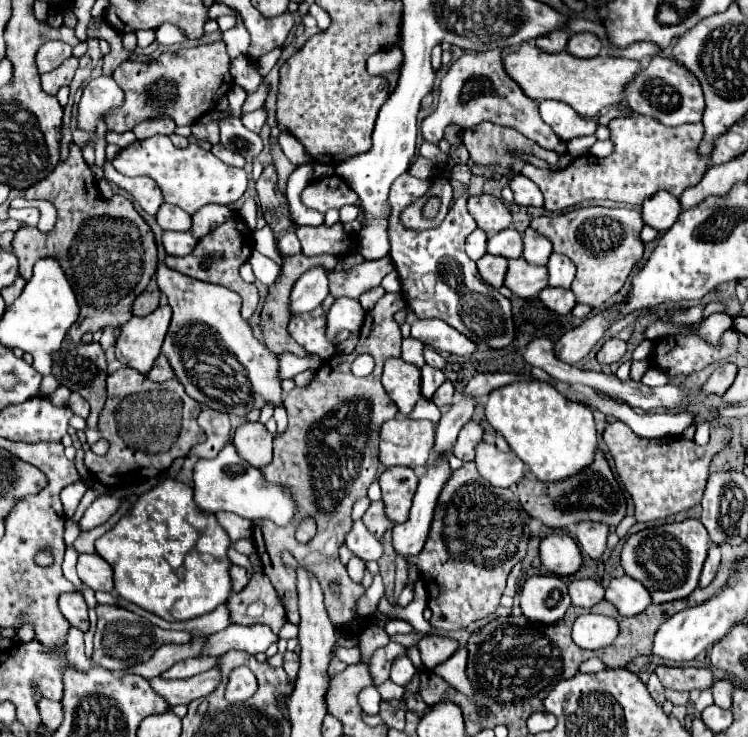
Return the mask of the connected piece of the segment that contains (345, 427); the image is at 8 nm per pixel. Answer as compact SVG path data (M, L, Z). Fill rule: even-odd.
M384 293L378 303L366 313L360 343L356 345L354 353L350 355L334 355L332 359L324 361L322 367L316 371L314 381L308 387L296 387L284 397L284 407L288 411L288 429L282 437L274 439L274 459L268 467L262 469L264 479L270 483L280 483L288 487L292 499L296 503L294 519L278 527L268 519L256 519L252 541L262 561L262 571L272 581L274 589L280 595L280 601L286 607L286 617L290 623L298 625L298 595L296 595L296 571L282 563L282 551L290 551L294 559L312 571L324 594L324 604L330 620L341 629L343 625L355 619L354 605L360 595L364 595L364 587L354 583L346 567L338 559L338 549L344 543L344 535L348 527L352 527L352 505L360 495L366 495L370 483L378 475L378 435L382 423L396 417L398 407L392 403L388 393L380 383L384 361L390 357L400 357L400 325L396 323L394 315L404 309L402 293ZM368 353L374 357L376 367L366 377L356 377L350 371L352 361ZM304 515L312 515L318 523L318 533L306 545L294 539L296 521L304 519ZM338 583L338 591L330 585Z

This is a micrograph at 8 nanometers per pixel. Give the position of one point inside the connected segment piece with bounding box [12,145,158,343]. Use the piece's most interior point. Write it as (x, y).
(108, 251)

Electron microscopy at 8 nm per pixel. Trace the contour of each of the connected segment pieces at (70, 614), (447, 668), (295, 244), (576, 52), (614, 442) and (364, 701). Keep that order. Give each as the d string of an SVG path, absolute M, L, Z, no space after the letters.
M64 593L58 599L58 607L62 611L62 615L68 619L68 623L80 631L88 631L90 629L90 621L88 621L88 607L86 601L80 593Z
M458 649L448 661L440 663L434 673L438 677L442 677L444 681L448 681L452 687L456 687L458 691L462 691L464 695L472 697L472 685L468 683L468 677L464 677L464 667L468 661L468 651L466 649Z
M286 231L278 239L278 245L280 245L280 251L284 255L296 255L296 253L300 253L300 241L296 239L296 233L294 231Z
M590 31L576 33L568 41L568 51L574 57L596 57L600 53L600 49L602 49L602 41Z
M620 421L610 423L604 431L604 441L616 461L619 480L626 485L626 491L634 499L636 521L664 519L668 515L698 505L706 487L708 465L712 457L730 443L730 439L732 439L732 431L724 425L716 425L710 429L708 445L696 445L694 441L682 435L644 439L638 437L628 425Z
M364 687L358 693L358 703L362 707L362 711L366 711L368 715L376 715L378 713L378 705L380 705L380 693L376 691L376 687Z

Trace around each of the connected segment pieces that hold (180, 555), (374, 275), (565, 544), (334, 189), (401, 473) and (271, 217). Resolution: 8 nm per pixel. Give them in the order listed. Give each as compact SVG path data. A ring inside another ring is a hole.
M176 479L160 481L152 491L144 493L120 521L96 541L96 553L106 559L114 569L116 591L130 603L156 613L166 621L188 621L212 613L218 605L226 603L232 591L228 559L230 537L216 521L216 515L200 511L192 499L192 487Z
M390 256L372 261L366 260L342 273L328 271L330 293L334 295L334 299L338 297L358 299L360 293L380 285L384 275L388 275L390 271L394 271L394 262Z
M550 533L540 541L540 561L552 575L574 575L582 565L582 553L570 535Z
M330 175L330 177L310 181L302 191L302 203L310 209L326 213L328 209L354 205L356 195L348 191L348 185L338 175Z
M392 467L386 469L378 481L382 487L382 501L386 503L386 515L394 523L404 523L418 487L418 473L410 467Z
M274 165L264 167L262 175L256 181L256 193L258 193L262 217L272 227L274 237L280 235L282 231L286 231L286 227L292 225L292 223L288 221L288 201L286 201L284 193L280 193L278 187L276 187Z

